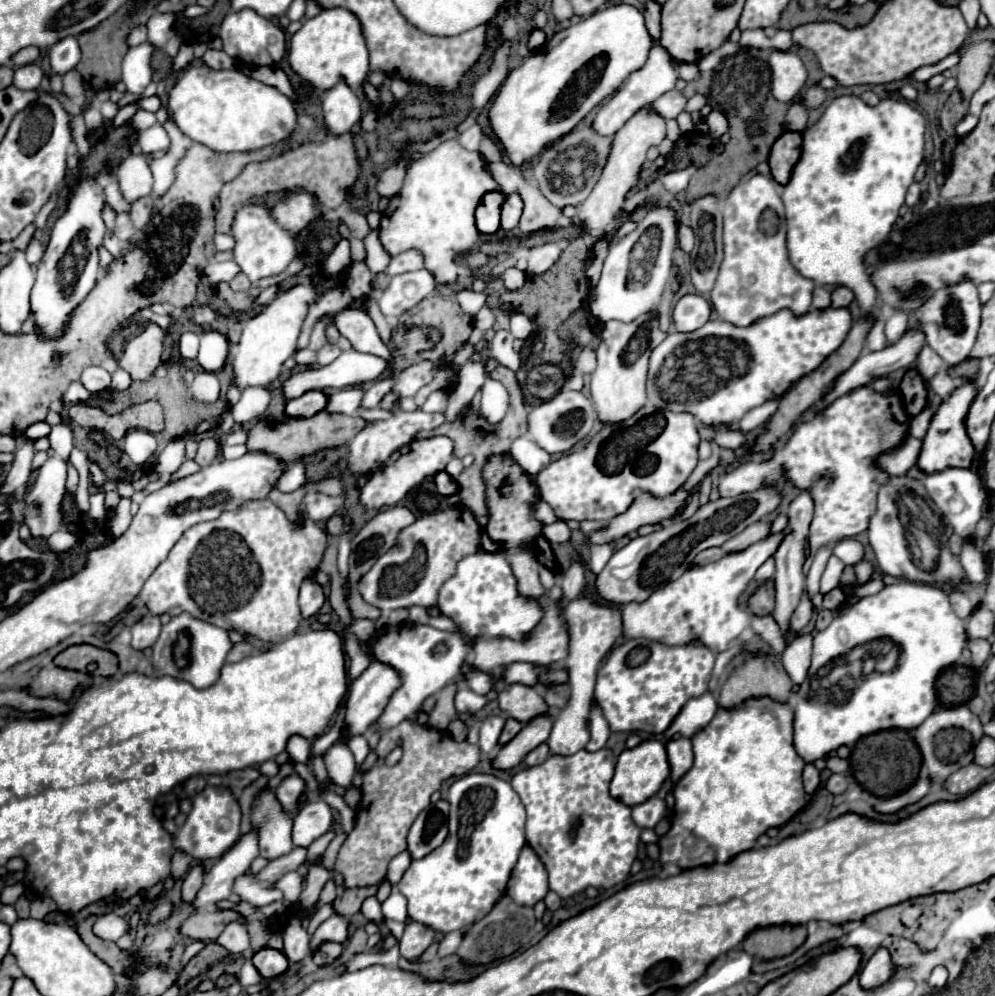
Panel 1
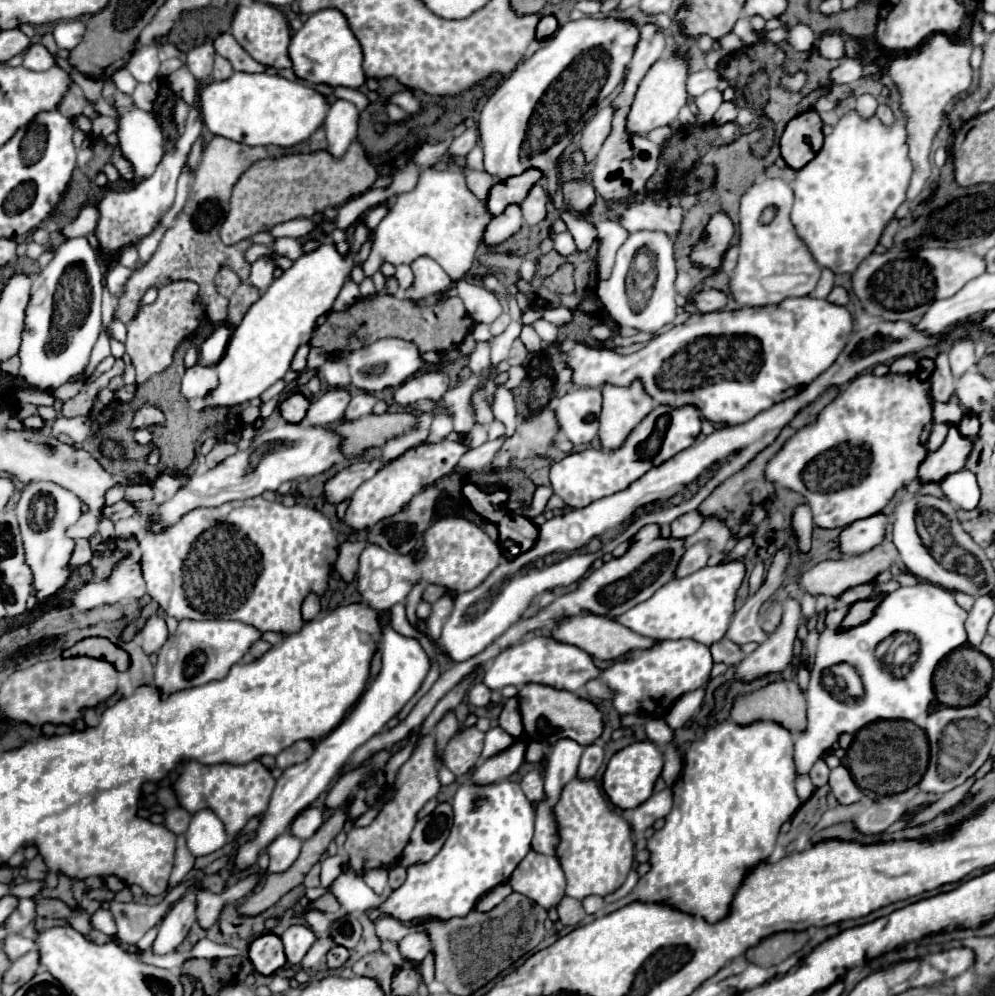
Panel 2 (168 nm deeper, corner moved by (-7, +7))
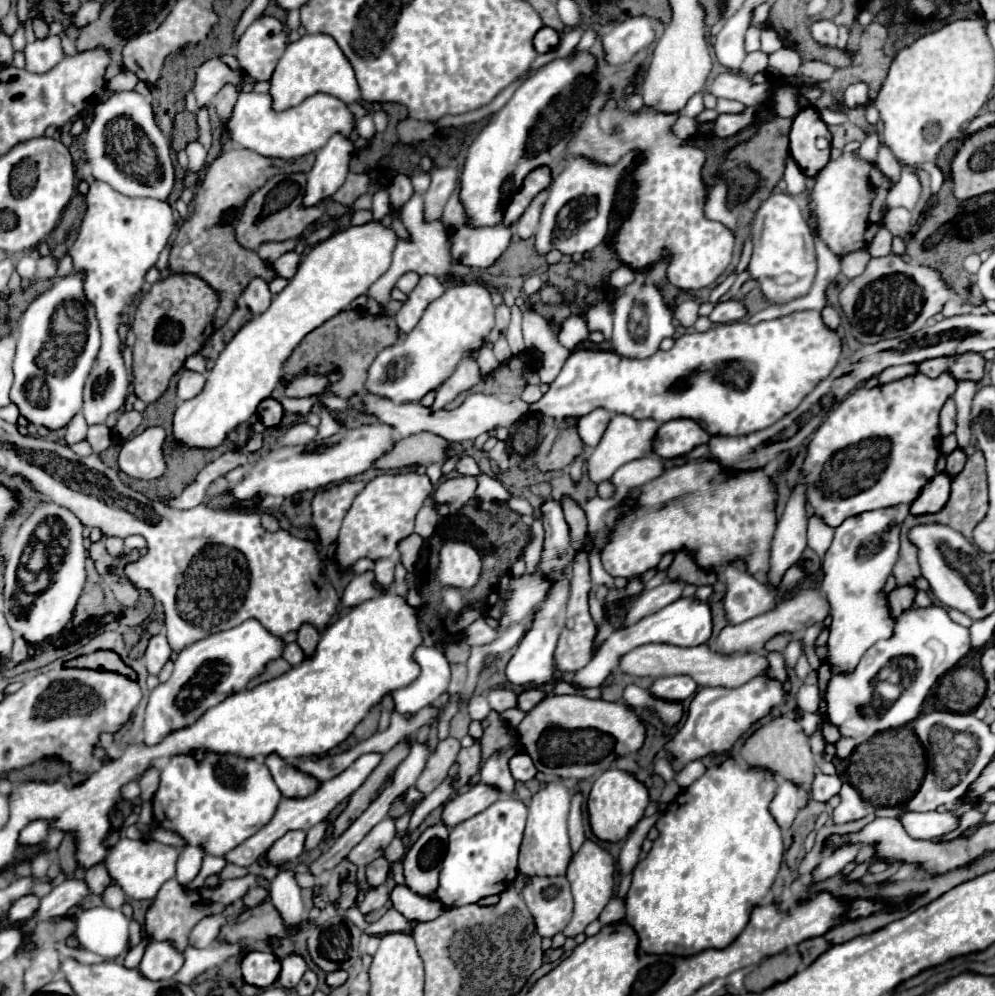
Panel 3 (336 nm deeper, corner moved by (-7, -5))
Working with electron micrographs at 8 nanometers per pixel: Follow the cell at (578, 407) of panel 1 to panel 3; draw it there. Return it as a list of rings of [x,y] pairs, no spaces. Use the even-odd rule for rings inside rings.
[[[598,408],[598,410],[578,418],[578,434],[580,434],[582,442],[586,446],[594,448],[600,442],[610,418],[612,418],[612,414],[608,410],[604,410],[604,408]]]

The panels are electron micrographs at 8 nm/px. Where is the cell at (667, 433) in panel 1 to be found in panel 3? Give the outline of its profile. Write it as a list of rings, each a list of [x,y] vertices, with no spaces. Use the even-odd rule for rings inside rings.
[[[678,418],[662,424],[654,438],[654,454],[660,458],[676,458],[688,454],[702,442],[708,442],[710,434],[702,430],[702,426],[688,418]]]

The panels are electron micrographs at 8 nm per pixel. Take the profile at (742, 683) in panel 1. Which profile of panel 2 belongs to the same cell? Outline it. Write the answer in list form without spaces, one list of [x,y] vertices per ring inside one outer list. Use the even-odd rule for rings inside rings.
[[[778,680],[778,682],[770,682],[758,690],[752,690],[748,694],[740,694],[734,700],[732,712],[730,712],[732,720],[736,724],[752,724],[756,720],[774,720],[778,724],[782,724],[788,730],[804,730],[806,726],[806,700],[804,700],[804,692],[800,690],[800,686],[794,680]]]

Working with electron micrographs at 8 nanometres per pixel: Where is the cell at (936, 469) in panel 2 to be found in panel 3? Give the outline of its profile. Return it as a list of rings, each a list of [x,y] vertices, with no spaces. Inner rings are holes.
[[[936,474],[920,492],[920,496],[912,502],[912,514],[934,514],[942,510],[950,496],[950,478],[948,474]]]

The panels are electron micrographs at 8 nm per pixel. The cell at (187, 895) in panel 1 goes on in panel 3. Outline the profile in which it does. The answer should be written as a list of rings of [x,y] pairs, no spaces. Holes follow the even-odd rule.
[[[152,942],[138,966],[138,972],[150,980],[168,980],[184,964],[184,956],[170,942]]]

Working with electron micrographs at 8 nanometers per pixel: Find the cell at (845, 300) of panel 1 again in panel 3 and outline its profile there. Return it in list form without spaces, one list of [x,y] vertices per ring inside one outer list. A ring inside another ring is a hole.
[[[826,306],[826,308],[822,310],[822,322],[824,322],[824,326],[828,326],[830,330],[836,330],[838,324],[840,324],[840,316],[838,316],[838,312],[836,312],[832,306]]]

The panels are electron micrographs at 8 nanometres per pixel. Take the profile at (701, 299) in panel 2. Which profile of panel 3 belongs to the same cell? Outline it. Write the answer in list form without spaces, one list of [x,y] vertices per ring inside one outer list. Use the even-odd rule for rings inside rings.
[[[726,300],[726,302],[718,302],[716,308],[712,310],[712,314],[708,316],[714,324],[730,324],[730,322],[738,322],[746,316],[746,306],[742,302],[736,300]]]

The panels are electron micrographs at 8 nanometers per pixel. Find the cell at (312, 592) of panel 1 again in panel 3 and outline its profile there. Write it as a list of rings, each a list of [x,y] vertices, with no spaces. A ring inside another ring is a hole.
[[[304,624],[298,630],[298,644],[304,654],[314,654],[314,646],[318,646],[318,638],[320,638],[320,634],[310,624]]]

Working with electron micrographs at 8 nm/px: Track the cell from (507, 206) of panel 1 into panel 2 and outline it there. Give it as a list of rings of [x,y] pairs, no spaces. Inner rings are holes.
[[[518,204],[508,206],[500,216],[494,216],[492,222],[488,224],[488,230],[484,234],[484,242],[494,246],[516,234],[522,226],[522,210]]]

